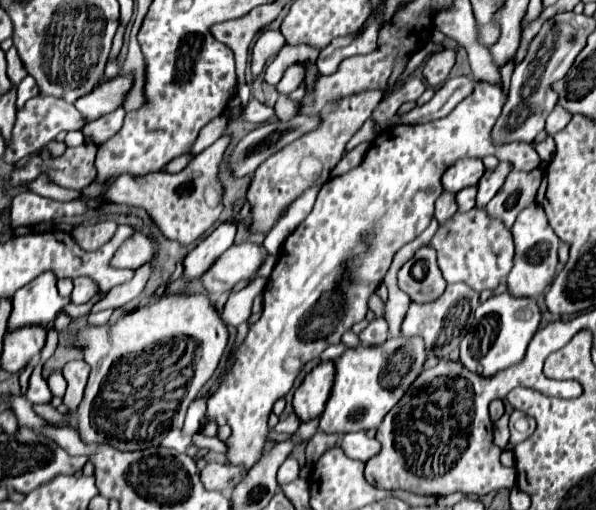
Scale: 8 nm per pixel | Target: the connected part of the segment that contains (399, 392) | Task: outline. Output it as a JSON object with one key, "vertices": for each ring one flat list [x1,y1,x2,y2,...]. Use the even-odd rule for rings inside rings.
{"vertices":[[388,339,378,347,358,345,354,349,346,349,336,361,334,387,330,391,326,409,320,417,320,429,324,433,350,433,350,431,366,431,376,429,384,415,400,401,410,383,422,371,426,359,422,339]]}

